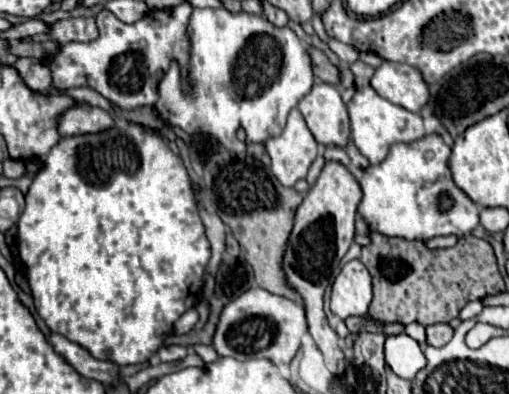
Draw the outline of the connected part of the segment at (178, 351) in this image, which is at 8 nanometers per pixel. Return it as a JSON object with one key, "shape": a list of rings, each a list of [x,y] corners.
{"shape":[[[180,345],[160,347],[158,355],[160,355],[160,361],[180,361],[186,357],[186,347],[180,347]]]}

